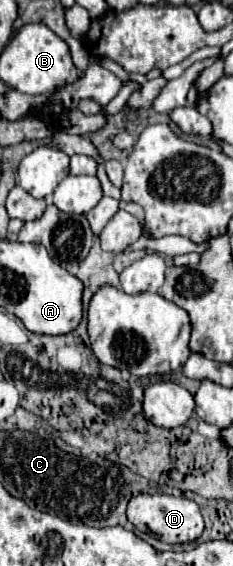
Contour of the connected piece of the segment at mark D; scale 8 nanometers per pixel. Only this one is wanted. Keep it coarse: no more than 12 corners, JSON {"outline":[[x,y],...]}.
{"outline":[[140,493],[128,521],[164,543],[190,543],[204,531],[186,497]]}

